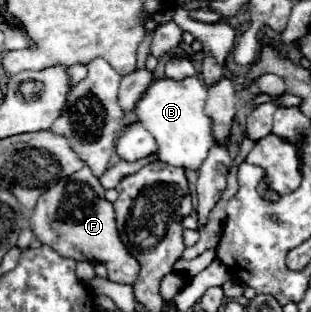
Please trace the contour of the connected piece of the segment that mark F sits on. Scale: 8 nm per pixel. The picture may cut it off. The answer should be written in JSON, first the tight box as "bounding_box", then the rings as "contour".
{"bounding_box":[28,166,140,284],"contour":[[[88,166],[46,190],[40,196],[34,212],[30,214],[28,224],[30,230],[34,232],[34,238],[40,240],[42,244],[48,244],[60,256],[104,264],[108,268],[108,278],[112,282],[118,284],[136,282],[140,264],[122,244],[116,228],[114,206],[104,198],[104,188],[98,182],[98,178],[92,176],[92,172],[88,172]]]}

